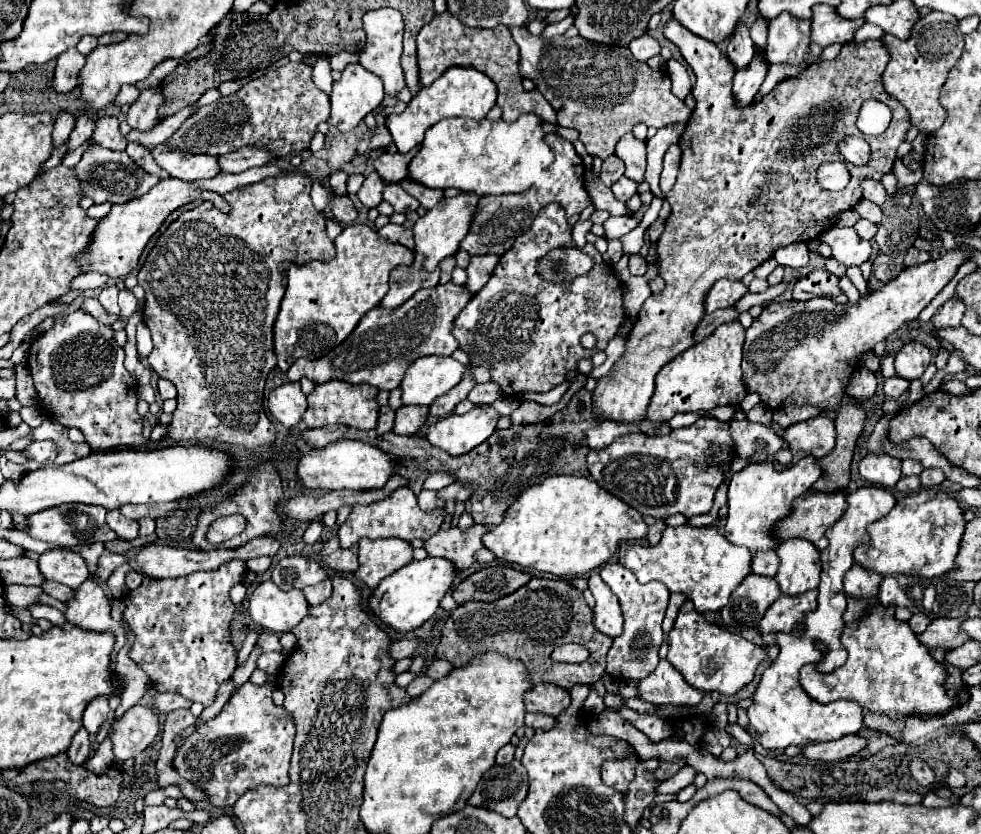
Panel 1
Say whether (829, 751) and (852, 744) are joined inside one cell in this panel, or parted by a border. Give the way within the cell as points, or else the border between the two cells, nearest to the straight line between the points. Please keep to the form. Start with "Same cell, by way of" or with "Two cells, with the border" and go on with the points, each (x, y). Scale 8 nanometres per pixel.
Same cell, by way of (840, 744)

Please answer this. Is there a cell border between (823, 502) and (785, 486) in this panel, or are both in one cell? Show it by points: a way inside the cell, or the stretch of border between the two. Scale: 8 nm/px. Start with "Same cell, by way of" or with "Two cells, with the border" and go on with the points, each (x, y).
Two cells, with the border (781, 542), (781, 538), (775, 534), (776, 523), (786, 519), (793, 511), (793, 502), (809, 488), (813, 488)

